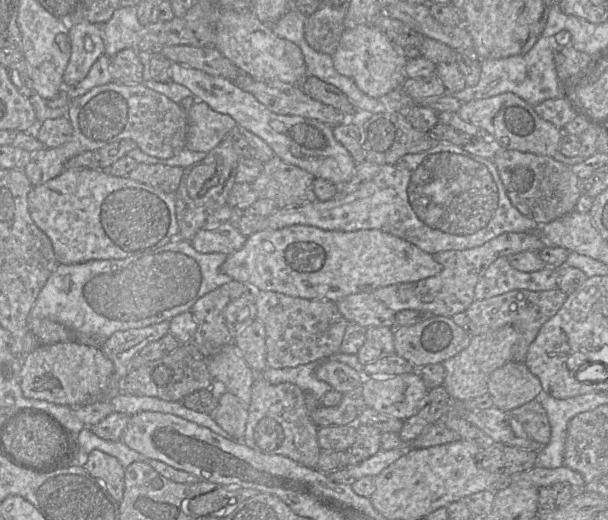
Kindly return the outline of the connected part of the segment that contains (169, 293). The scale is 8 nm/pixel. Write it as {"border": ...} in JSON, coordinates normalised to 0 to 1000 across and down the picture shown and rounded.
{"border":[[[289,458],[281,462],[278,467],[271,469],[270,473],[243,487],[243,488],[225,488],[225,490],[219,490],[219,492],[212,492],[209,496],[204,498],[178,498],[178,500],[148,500],[138,506],[130,506],[130,508],[118,508],[118,510],[107,510],[107,508],[97,508],[94,512],[94,515],[89,519],[89,523],[82,529],[82,533],[79,535],[76,546],[72,548],[72,552],[67,556],[49,602],[48,602],[48,633],[49,633],[49,613],[56,613],[56,612],[64,612],[64,613],[71,613],[71,612],[77,612],[82,613],[86,617],[95,619],[105,627],[109,627],[110,631],[113,631],[115,635],[118,635],[120,638],[123,638],[125,642],[141,642],[146,646],[169,646],[169,648],[181,648],[186,640],[192,638],[192,637],[206,637],[206,635],[214,635],[214,633],[225,633],[225,631],[235,631],[235,629],[242,629],[252,623],[260,623],[265,621],[268,617],[275,617],[275,615],[281,615],[285,610],[288,610],[289,606],[294,606],[301,600],[306,598],[313,598],[316,588],[319,587],[319,583],[331,571],[334,571],[336,567],[339,567],[340,563],[360,554],[362,550],[373,546],[377,542],[380,542],[383,537],[367,525],[363,521],[363,510],[370,504],[372,496],[373,496],[373,488],[370,487],[329,487],[324,481],[321,481],[321,477],[314,471],[313,463],[306,463],[296,458]]]}

